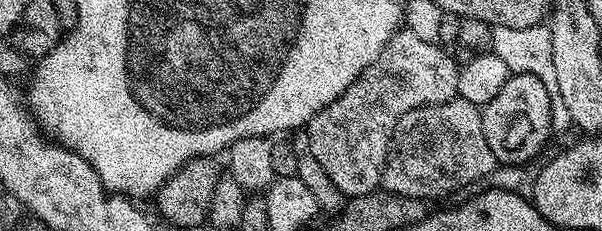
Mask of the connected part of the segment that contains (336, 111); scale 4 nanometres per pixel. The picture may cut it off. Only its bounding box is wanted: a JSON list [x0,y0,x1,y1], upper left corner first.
[307,29,459,197]

